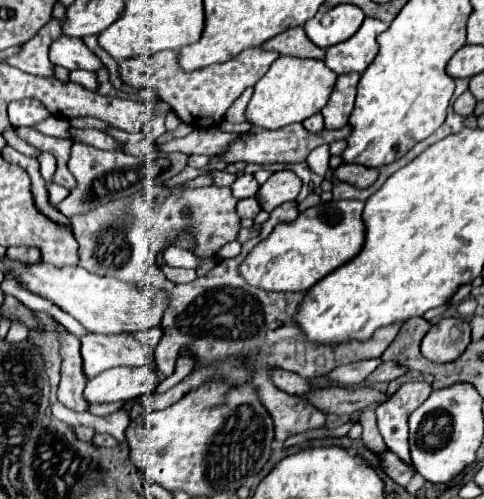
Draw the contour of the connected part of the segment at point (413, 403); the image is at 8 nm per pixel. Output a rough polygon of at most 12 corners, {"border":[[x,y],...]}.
{"border":[[405,383],[377,407],[389,451],[411,465],[407,417],[431,395],[429,383]]}

